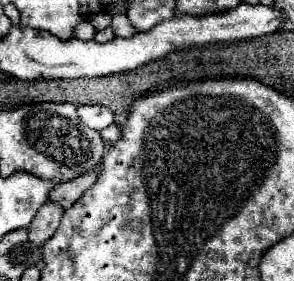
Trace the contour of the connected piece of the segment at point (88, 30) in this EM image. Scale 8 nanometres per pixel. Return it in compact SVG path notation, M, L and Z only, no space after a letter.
M82 20L77 26L74 31L74 36L81 40L92 40L94 37L96 30L93 25L87 21Z

